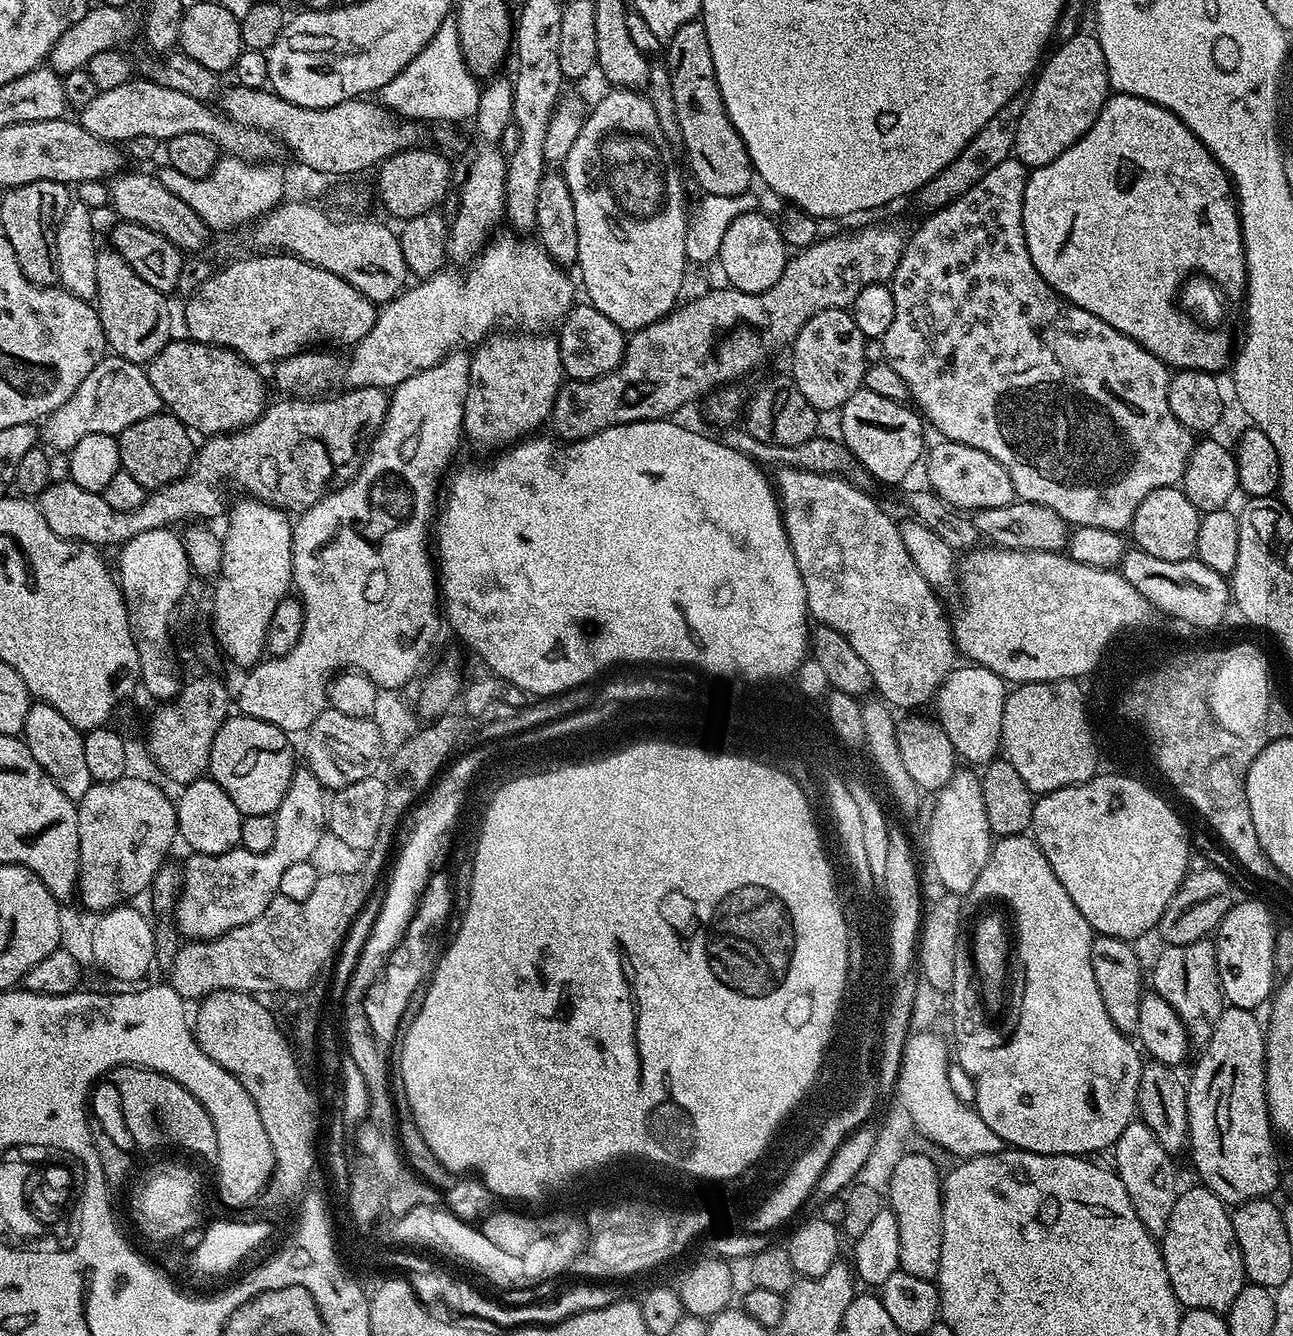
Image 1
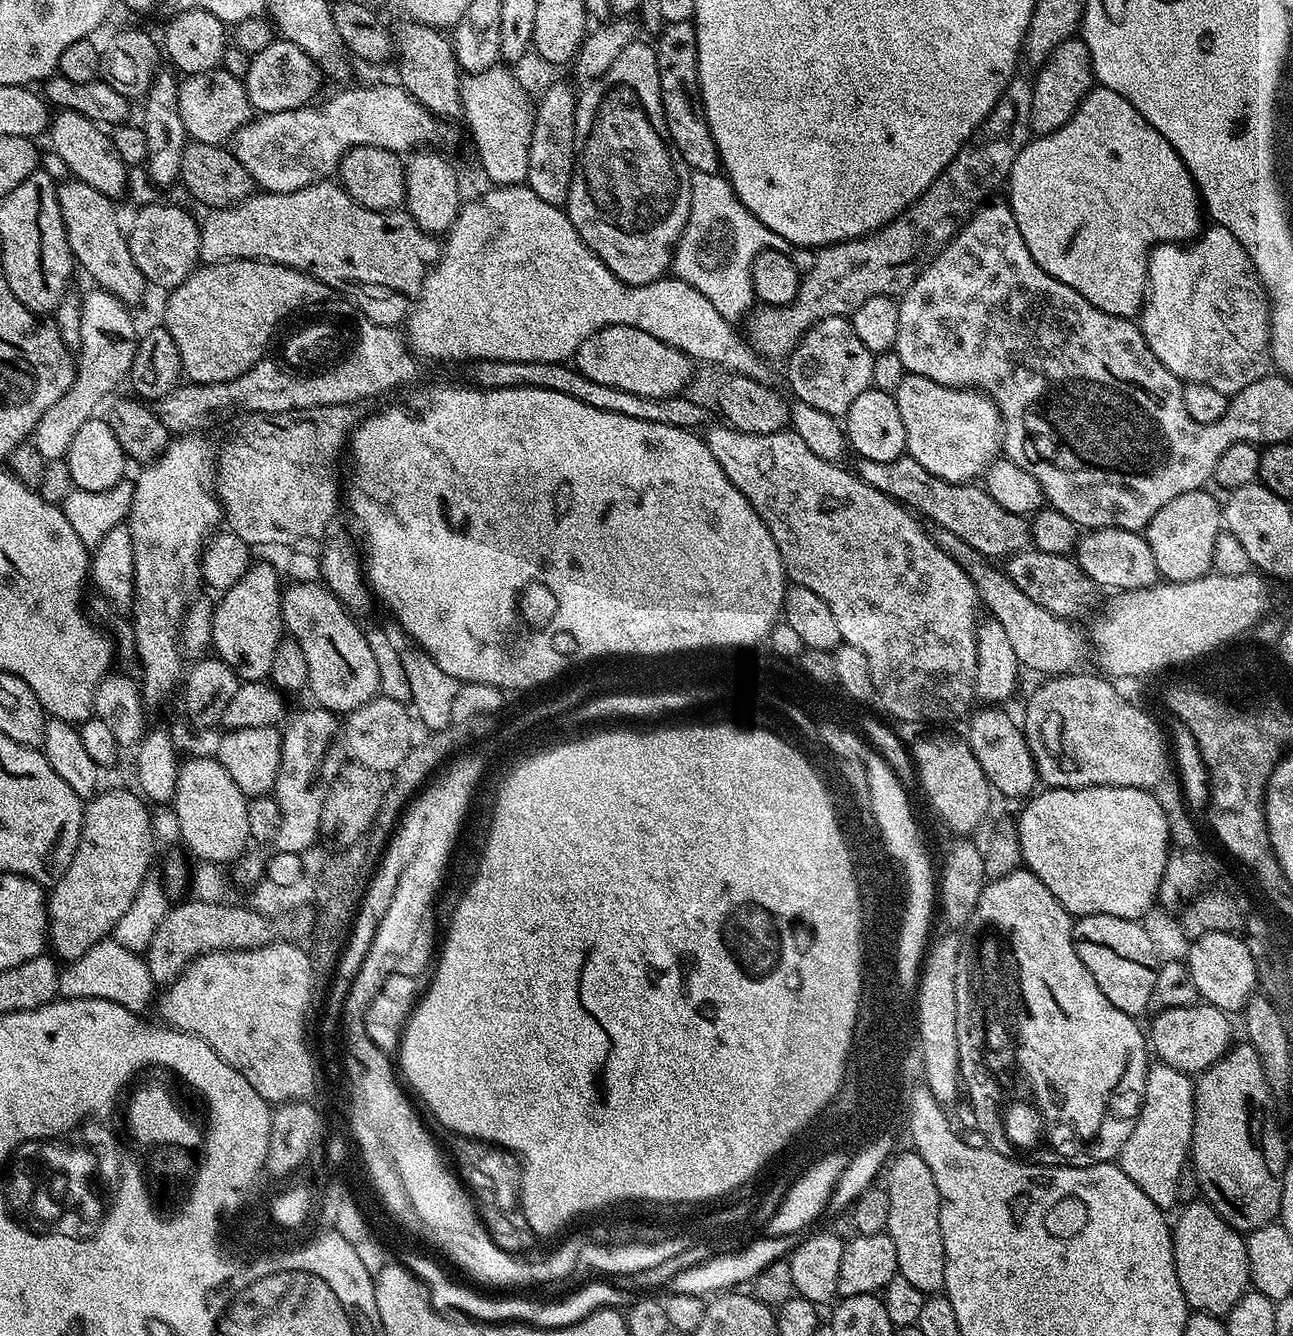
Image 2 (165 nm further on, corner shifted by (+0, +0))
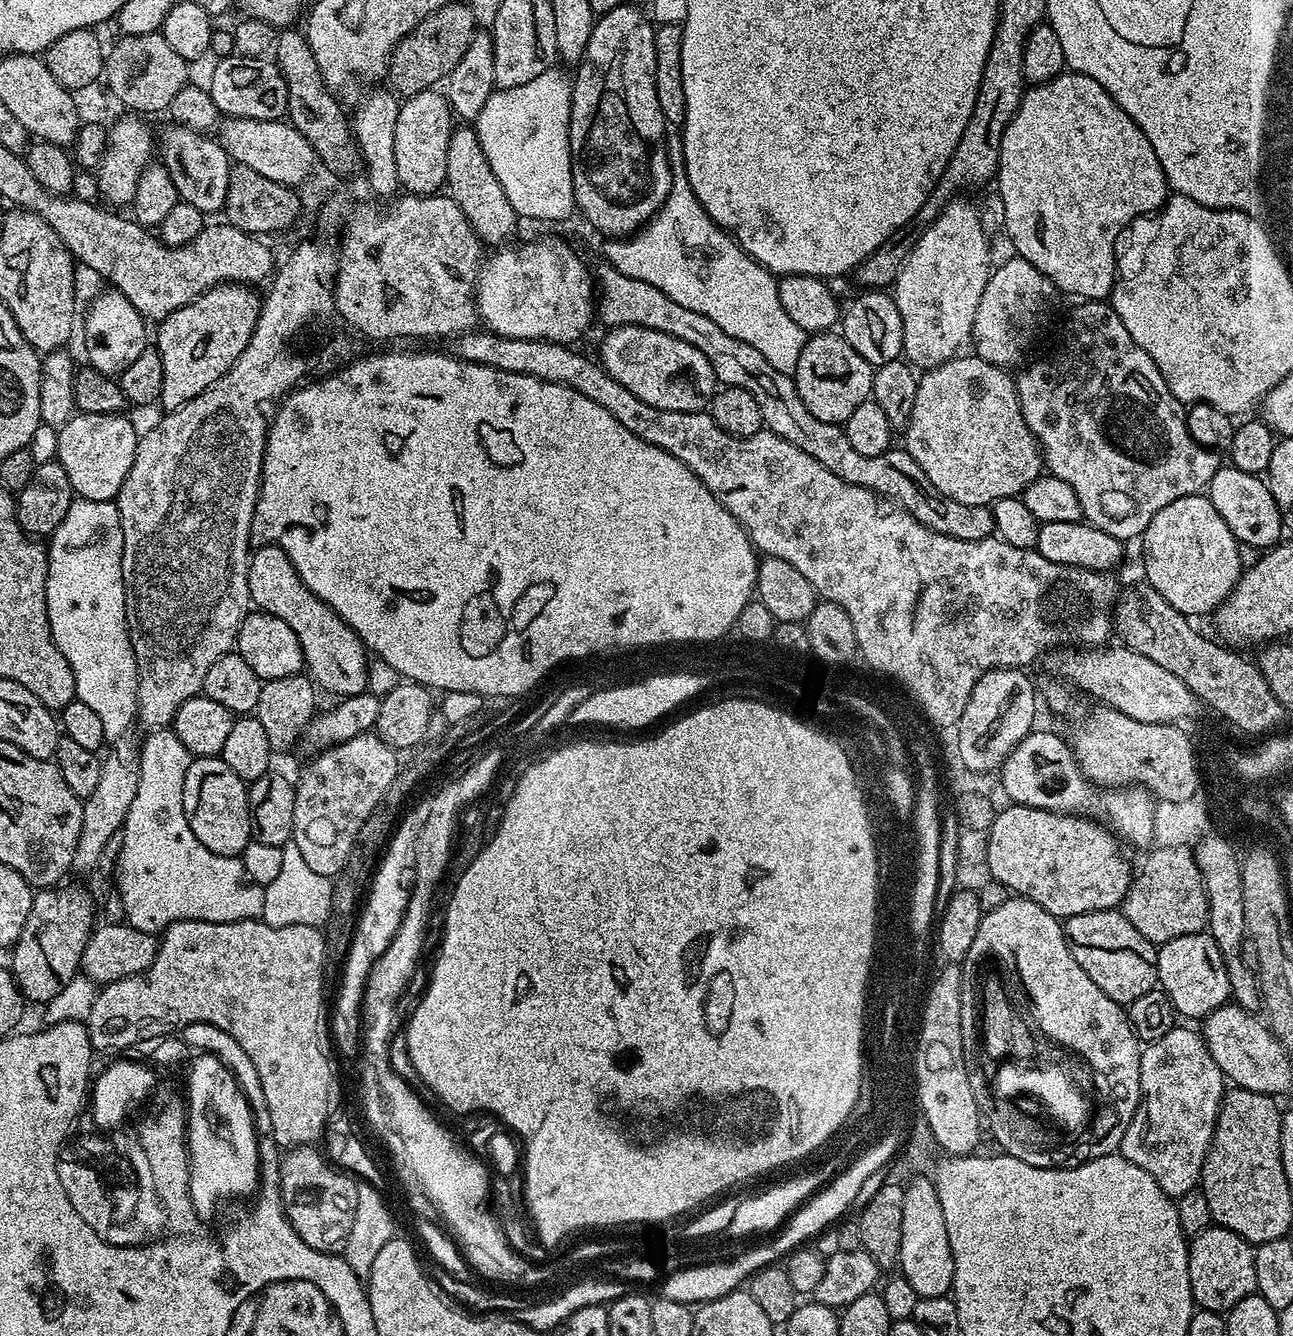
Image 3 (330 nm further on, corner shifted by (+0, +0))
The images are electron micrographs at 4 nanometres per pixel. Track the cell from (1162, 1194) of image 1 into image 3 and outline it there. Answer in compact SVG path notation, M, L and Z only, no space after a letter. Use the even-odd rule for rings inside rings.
M1174 1026L1170 1034L1158 1038L1153 1044L1141 1051L1138 1075L1141 1078L1140 1104L1132 1121L1126 1127L1125 1136L1118 1149L1134 1166L1142 1166L1167 1196L1177 1198L1187 1191L1198 1188L1202 1166L1206 1162L1208 1147L1212 1144L1212 1132L1216 1128L1216 1119L1220 1102L1226 1091L1226 1081L1218 1062L1209 1054L1199 1031Z

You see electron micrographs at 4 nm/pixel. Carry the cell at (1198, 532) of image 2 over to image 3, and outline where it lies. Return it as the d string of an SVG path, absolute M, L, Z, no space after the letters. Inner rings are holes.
M1207 495L1174 498L1170 506L1162 506L1162 510L1150 518L1142 543L1147 587L1158 590L1174 610L1189 618L1215 613L1240 580L1238 541Z

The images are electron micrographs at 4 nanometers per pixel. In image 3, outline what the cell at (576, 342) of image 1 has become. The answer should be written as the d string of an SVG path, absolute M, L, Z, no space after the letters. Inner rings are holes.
M626 326L608 328L604 341L600 344L599 363L630 394L638 394L642 402L650 402L650 406L658 406L662 410L682 410L683 412L699 412L707 409L712 403L713 396L718 391L718 381L710 362L706 362L706 354L702 350L694 350L690 342L682 342L682 338L674 338L670 334L662 334L658 330L650 330L642 326Z

